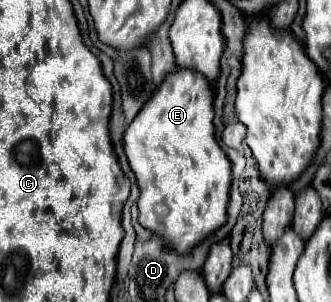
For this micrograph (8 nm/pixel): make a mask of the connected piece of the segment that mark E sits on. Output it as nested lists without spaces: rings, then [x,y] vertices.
[[[179,68],[157,88],[153,98],[141,108],[141,114],[125,130],[125,154],[139,184],[139,222],[143,228],[159,234],[169,248],[189,254],[201,240],[211,236],[227,222],[227,204],[231,190],[231,162],[215,140],[213,128],[213,90],[211,84],[189,68]]]

